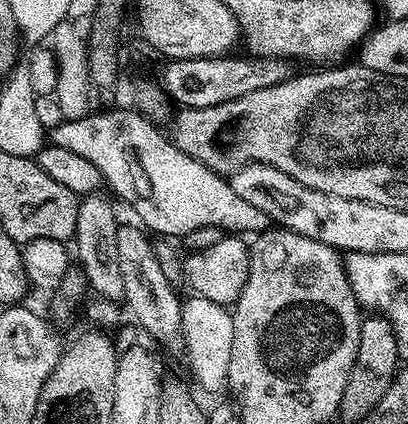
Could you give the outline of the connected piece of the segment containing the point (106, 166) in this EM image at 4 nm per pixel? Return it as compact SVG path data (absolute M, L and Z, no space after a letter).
M136 109L101 111L98 115L90 113L79 120L59 123L53 131L52 146L71 149L71 153L79 153L79 157L87 157L87 161L91 161L91 165L99 169L104 184L107 187L110 186L123 202L133 206L134 213L141 218L140 226L148 229L154 236L187 237L195 229L201 229L204 226L220 227L225 233L245 233L241 231L260 233L270 230L271 221L267 213L263 213L263 209L255 209L255 205L243 201L243 197L239 197L239 193L231 189L228 178L218 175L210 167L180 151L174 145L172 138L166 132L164 135L153 124L156 122L142 115L140 111Z

